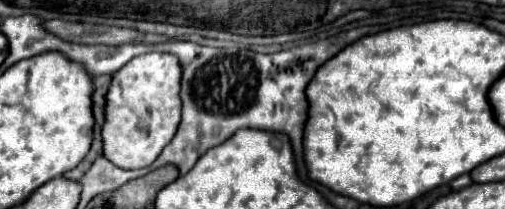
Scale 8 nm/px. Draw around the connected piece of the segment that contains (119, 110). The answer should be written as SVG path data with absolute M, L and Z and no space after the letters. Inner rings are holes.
M149 52L133 58L113 74L103 126L103 156L115 166L133 170L149 166L173 140L181 122L181 62L175 54Z

